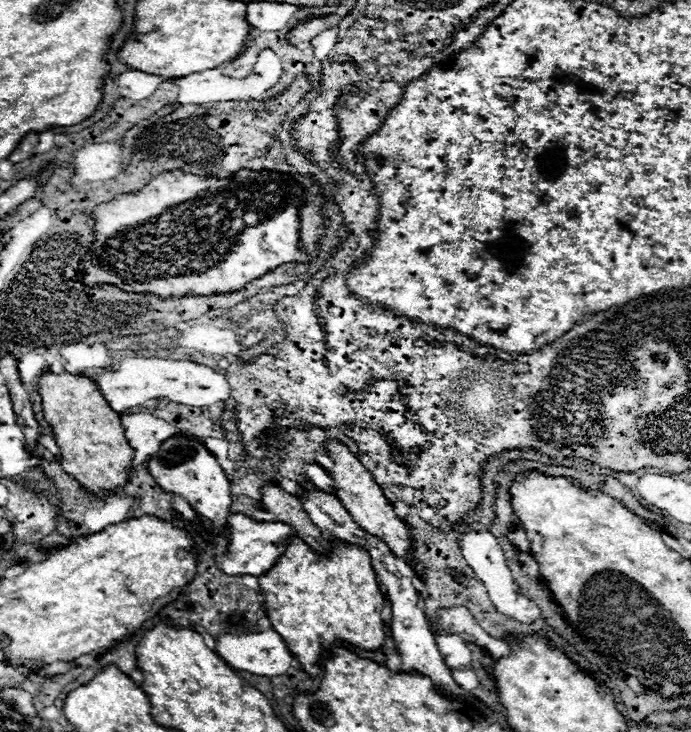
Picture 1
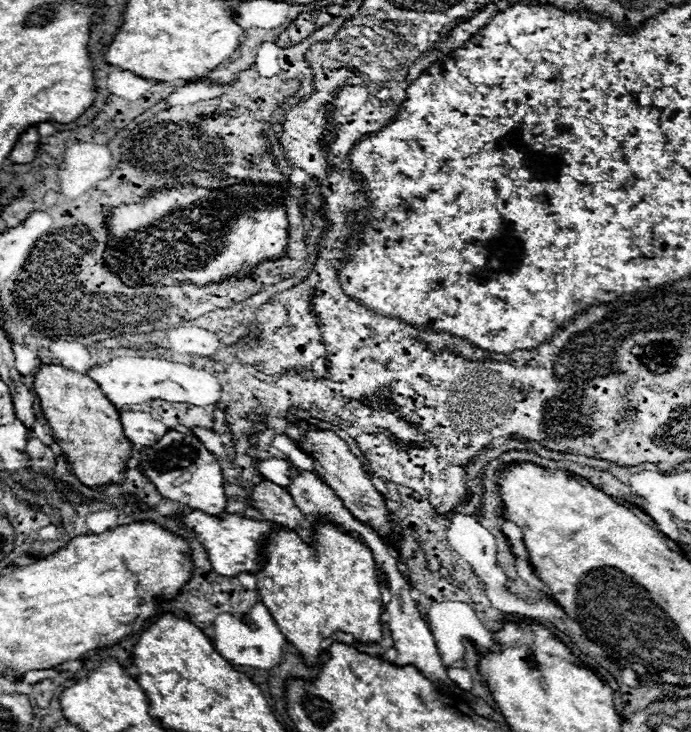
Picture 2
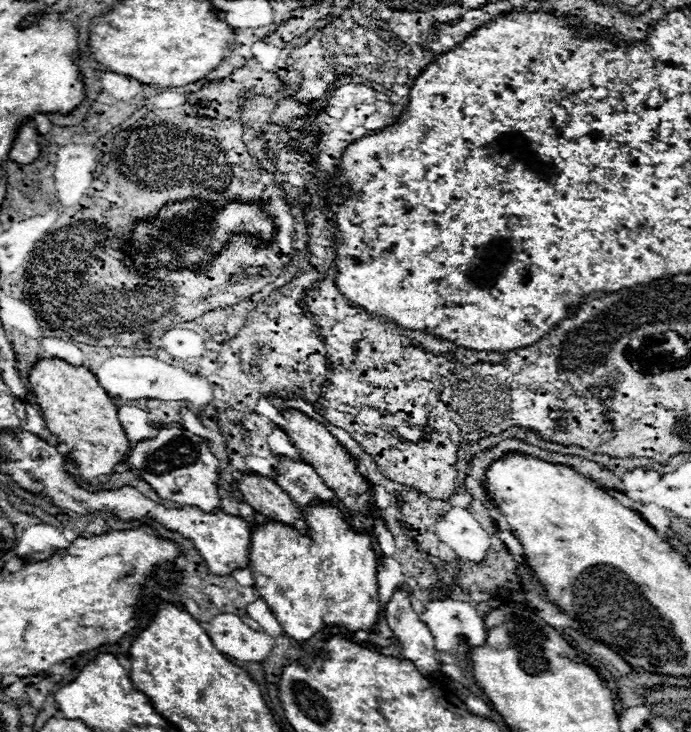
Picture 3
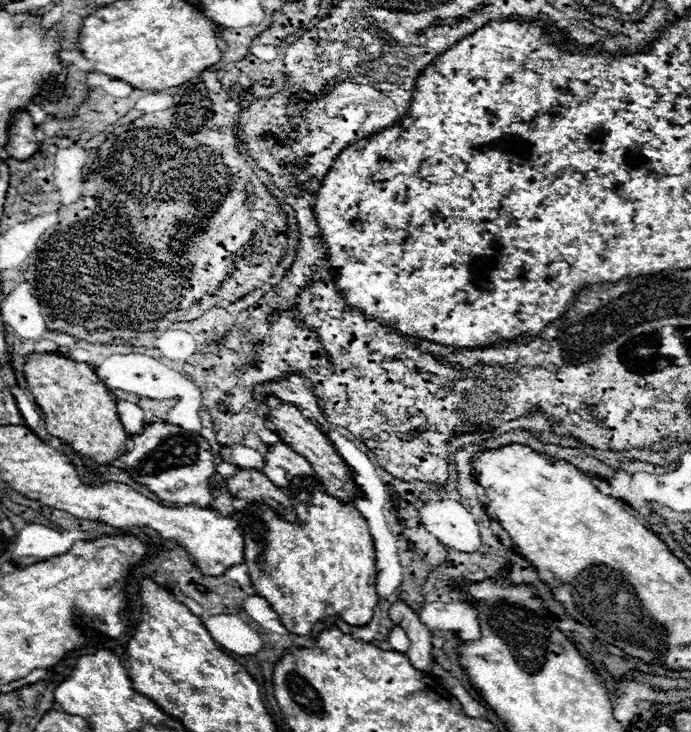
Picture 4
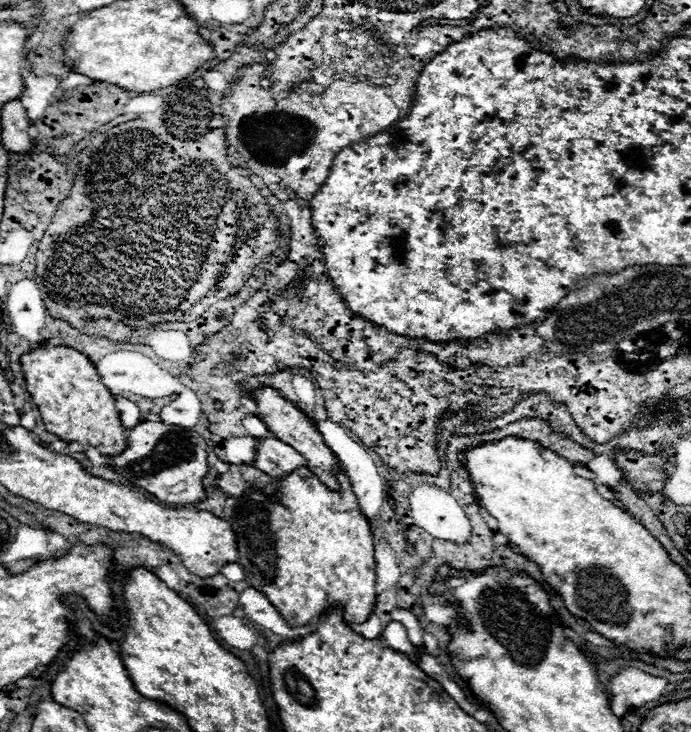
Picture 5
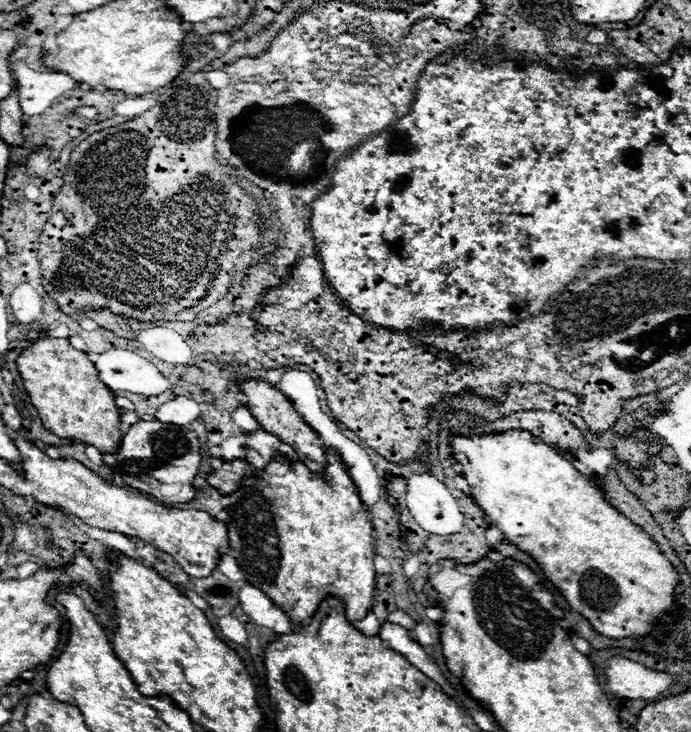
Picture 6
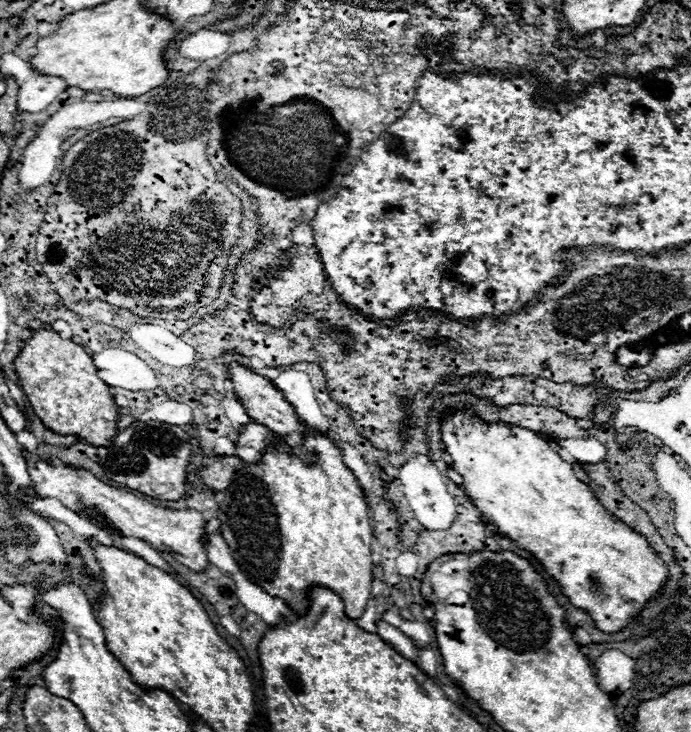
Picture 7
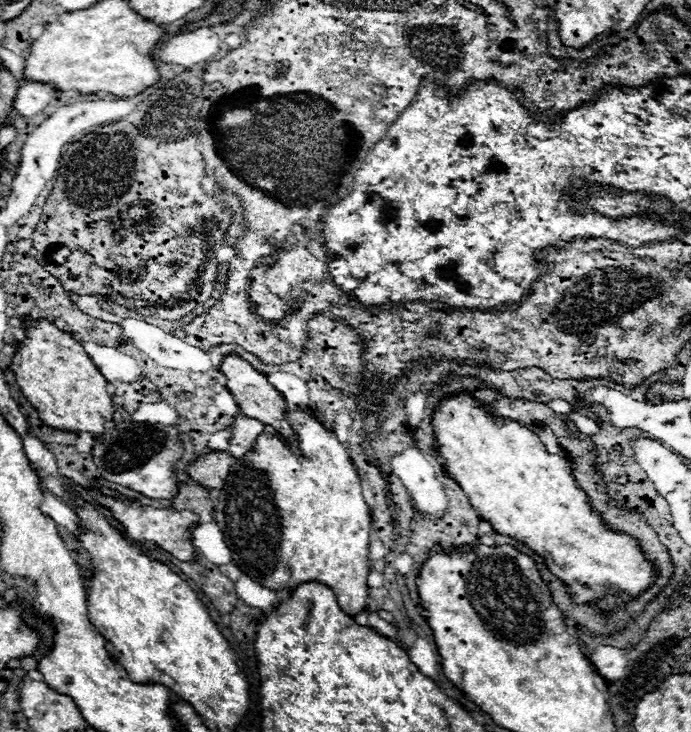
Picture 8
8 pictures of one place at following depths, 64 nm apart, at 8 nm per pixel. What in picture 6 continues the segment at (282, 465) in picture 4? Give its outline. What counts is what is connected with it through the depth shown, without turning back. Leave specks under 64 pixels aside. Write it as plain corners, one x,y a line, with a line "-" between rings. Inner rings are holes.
260,428
246,434
246,460
254,468
264,468
272,456
286,456
290,460
298,460
298,454
270,432

